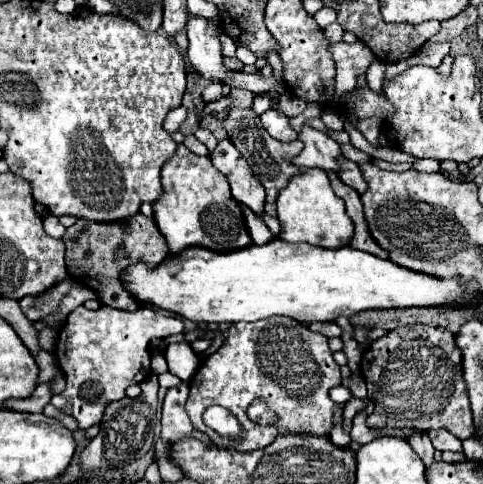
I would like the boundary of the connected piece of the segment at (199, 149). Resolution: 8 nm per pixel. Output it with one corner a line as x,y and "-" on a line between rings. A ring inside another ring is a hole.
194,135
185,137
184,145
195,154
199,156
207,156
209,152
204,144
202,144

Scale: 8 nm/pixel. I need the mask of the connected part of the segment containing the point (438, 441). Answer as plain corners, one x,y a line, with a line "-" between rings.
426,430
426,434
430,436
430,440
432,440
436,450
462,452
462,442
454,434
450,434
450,432
446,432
446,430

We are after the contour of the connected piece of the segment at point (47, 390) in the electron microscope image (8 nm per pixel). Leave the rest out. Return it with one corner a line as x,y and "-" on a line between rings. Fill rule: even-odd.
44,382
40,384
34,394
26,400
16,400
16,402
6,402
4,408
10,408
10,410
18,410
18,412
42,412
44,406
50,402
52,398
52,382

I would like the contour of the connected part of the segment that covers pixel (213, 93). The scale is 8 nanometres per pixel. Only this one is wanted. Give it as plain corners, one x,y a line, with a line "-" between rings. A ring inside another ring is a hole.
210,82
210,84
204,88
202,98
204,98
206,102
212,102
212,100
222,98
222,84
218,84
218,82

